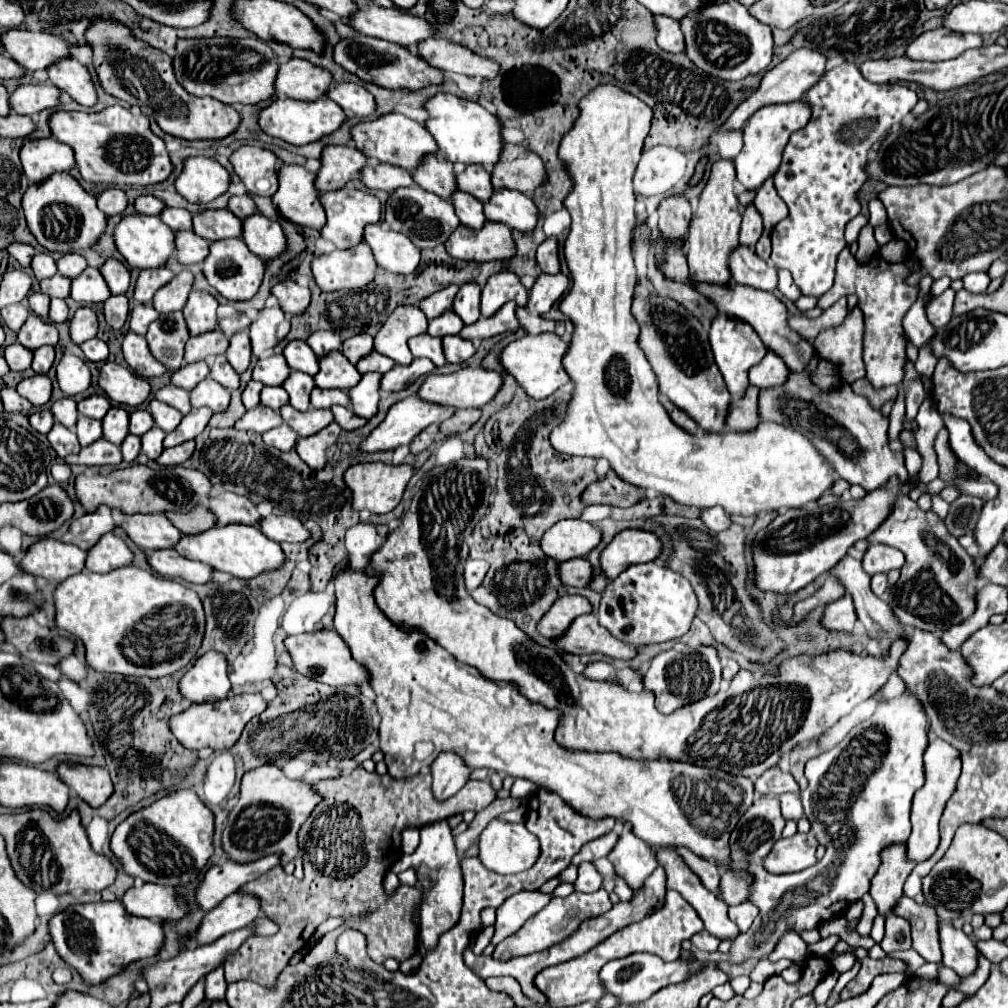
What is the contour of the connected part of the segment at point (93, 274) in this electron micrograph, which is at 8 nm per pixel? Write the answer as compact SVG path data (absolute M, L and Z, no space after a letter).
M88 267L78 279L72 281L70 297L78 303L104 303L110 295L112 293L98 269Z

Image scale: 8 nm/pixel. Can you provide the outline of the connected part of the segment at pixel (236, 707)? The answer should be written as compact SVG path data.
M260 693L234 695L218 703L200 703L200 705L196 703L190 705L182 715L174 715L174 719L170 719L170 729L176 735L176 739L188 749L210 747L214 751L222 751L222 749L230 749L238 741L244 725L252 717L260 715L266 709L266 705L268 701Z

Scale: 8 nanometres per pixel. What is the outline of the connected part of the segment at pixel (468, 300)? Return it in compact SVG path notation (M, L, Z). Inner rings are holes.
M466 283L460 287L454 299L454 311L464 325L472 325L480 319L480 287L476 283Z

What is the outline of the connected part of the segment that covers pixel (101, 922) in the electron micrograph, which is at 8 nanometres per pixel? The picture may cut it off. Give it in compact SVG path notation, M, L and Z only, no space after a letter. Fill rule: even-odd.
M110 901L110 903L84 903L84 905L72 905L66 911L58 913L52 921L50 921L50 935L52 935L52 943L58 951L58 955L80 973L80 977L84 979L86 985L102 985L106 979L122 973L126 969L126 965L140 961L140 959L148 959L154 957L162 943L164 943L164 929L162 923L158 921L150 921L150 919L138 919L134 915L130 915L122 901Z

